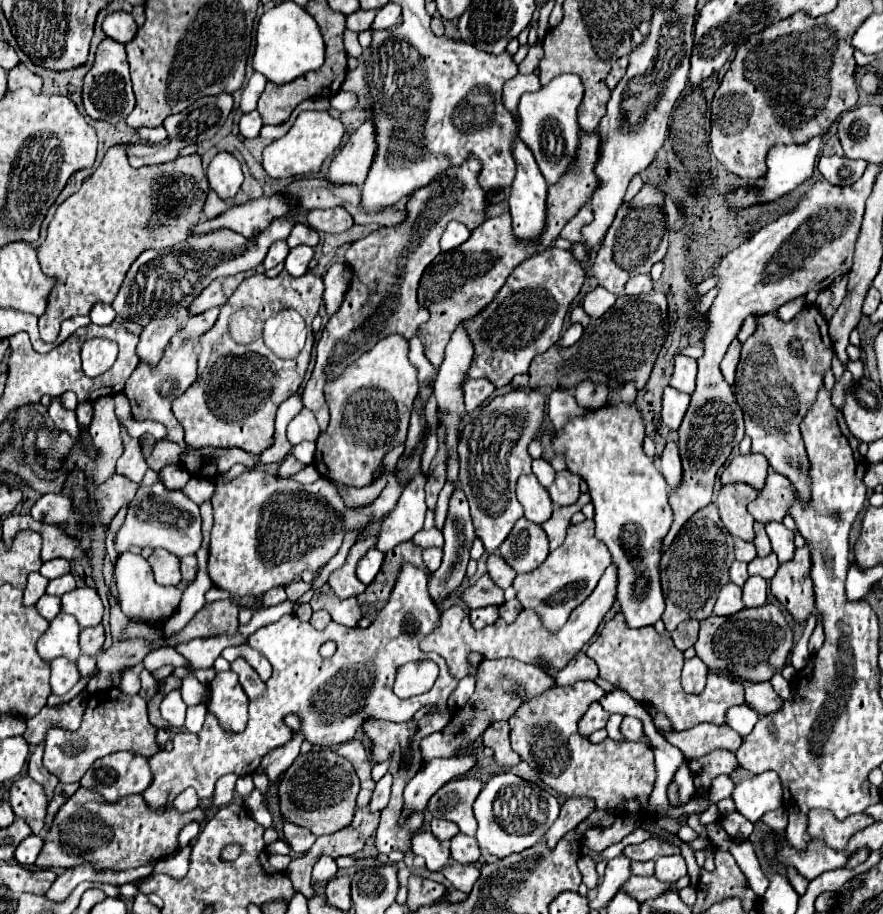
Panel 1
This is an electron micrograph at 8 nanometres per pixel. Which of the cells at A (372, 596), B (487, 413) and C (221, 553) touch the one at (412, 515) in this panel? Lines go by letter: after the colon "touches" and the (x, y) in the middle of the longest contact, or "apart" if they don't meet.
A: touches (398, 544)
B: apart
C: touches (395, 503)

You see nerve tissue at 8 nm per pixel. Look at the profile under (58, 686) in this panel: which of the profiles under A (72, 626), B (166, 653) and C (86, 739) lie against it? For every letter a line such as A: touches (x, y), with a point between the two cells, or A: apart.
A: touches (65, 658)
B: apart
C: apart

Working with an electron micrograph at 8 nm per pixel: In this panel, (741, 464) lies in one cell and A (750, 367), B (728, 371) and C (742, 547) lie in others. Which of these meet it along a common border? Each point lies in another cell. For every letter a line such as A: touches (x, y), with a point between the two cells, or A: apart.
A: touches (764, 455)
B: apart
C: apart

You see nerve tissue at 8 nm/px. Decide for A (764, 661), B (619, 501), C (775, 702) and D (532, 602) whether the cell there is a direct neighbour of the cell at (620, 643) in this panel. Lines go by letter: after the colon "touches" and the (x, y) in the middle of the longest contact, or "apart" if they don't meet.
A: touches (727, 674)
B: touches (633, 627)
C: touches (744, 693)
D: apart

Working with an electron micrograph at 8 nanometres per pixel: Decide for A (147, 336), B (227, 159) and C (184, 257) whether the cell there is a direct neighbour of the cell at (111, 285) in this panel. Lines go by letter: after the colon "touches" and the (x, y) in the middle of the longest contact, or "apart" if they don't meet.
A: apart
B: touches (208, 180)
C: touches (139, 255)

